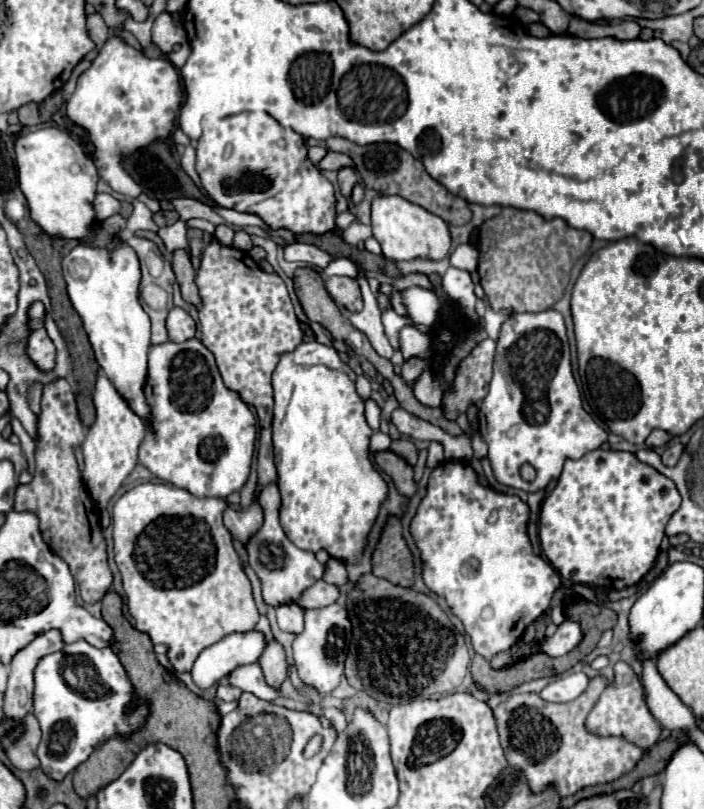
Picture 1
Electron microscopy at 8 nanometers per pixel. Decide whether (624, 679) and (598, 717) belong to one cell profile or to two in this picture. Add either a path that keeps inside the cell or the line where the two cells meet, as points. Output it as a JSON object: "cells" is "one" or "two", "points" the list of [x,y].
{"cells":"one","points":[[603,709]]}

